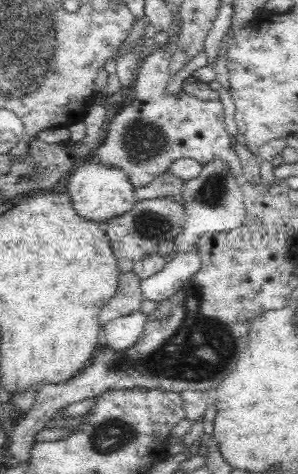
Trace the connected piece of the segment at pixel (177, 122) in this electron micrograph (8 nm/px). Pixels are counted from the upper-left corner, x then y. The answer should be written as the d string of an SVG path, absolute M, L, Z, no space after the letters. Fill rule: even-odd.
M157 32L153 38L156 40L157 46L145 51L142 61L138 64L137 74L134 75L134 83L127 97L111 105L111 112L105 127L106 137L97 145L93 156L101 163L110 163L126 171L135 188L150 185L156 177L166 173L173 162L183 158L196 161L200 165L204 165L212 159L220 159L228 164L232 174L238 177L243 173L243 168L236 150L230 142L230 136L225 130L223 104L219 99L204 101L185 93L180 87L179 78L170 70L174 55L172 51L168 51L168 33ZM172 84L178 85L176 93L169 93L168 87Z

